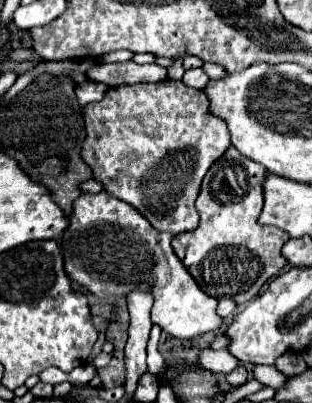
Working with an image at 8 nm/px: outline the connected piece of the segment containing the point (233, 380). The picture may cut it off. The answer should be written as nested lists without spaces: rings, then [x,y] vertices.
[[[236,367],[234,371],[226,373],[226,381],[232,387],[240,387],[240,385],[244,385],[248,381],[248,371],[244,367]]]

